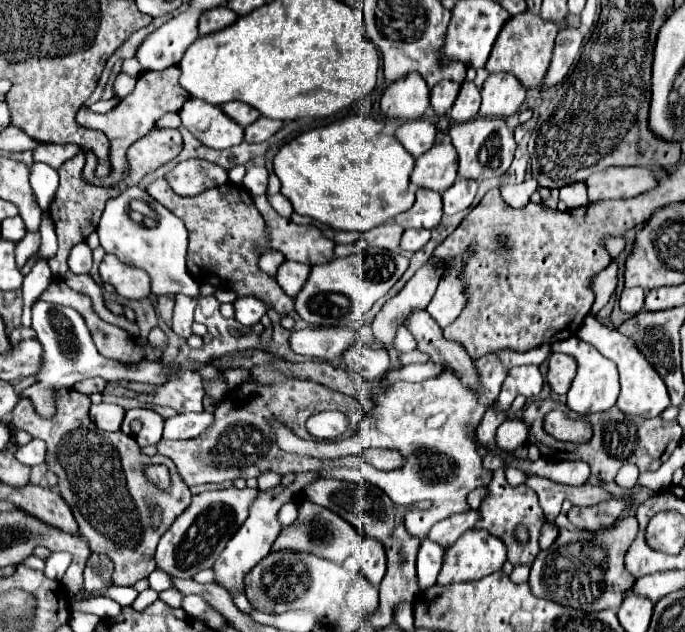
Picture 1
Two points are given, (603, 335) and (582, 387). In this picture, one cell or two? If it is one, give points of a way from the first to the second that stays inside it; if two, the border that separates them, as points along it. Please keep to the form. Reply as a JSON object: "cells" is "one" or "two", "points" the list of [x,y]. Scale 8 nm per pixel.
{"cells":"two","points":[[577,335],[581,340],[585,340],[585,342],[593,345],[605,358],[612,360],[617,365],[620,378],[620,394],[617,398],[616,406]]}

